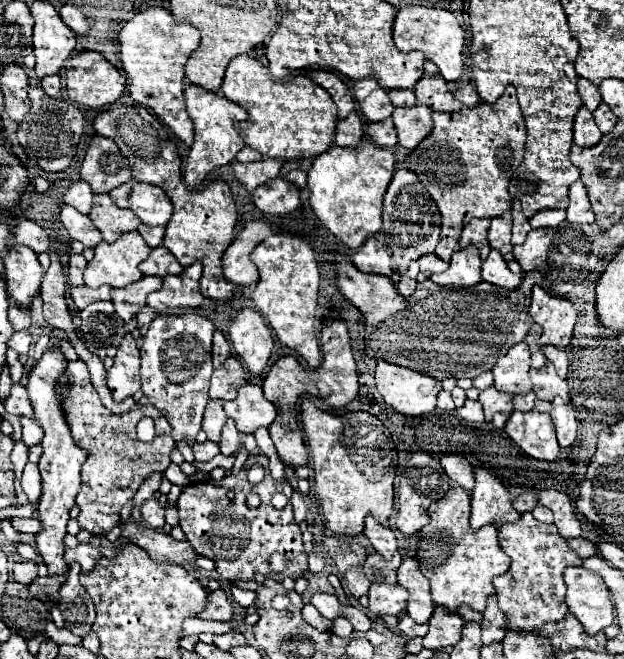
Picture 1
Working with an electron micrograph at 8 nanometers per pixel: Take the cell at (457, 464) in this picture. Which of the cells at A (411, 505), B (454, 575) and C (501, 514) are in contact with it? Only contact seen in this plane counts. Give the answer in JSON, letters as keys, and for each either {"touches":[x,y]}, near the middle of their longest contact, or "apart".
{"A":{"touches":[444,471]},"B":{"touches":[462,488]},"C":{"touches":[473,480]}}

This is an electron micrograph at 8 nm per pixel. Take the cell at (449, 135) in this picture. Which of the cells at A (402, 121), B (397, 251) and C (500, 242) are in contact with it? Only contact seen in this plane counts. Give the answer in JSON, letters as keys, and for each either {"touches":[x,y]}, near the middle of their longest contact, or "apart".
{"A":{"touches":[428,135]},"B":{"touches":[432,200]},"C":{"touches":[500,215]}}

